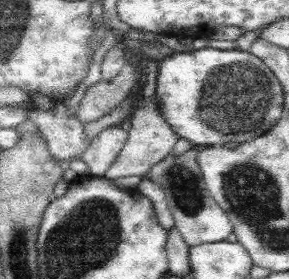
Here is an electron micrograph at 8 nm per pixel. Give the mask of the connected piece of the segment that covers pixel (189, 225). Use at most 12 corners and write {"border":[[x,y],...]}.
{"border":[[196,147],[170,151],[142,178],[157,183],[189,247],[232,233],[205,189]]}

